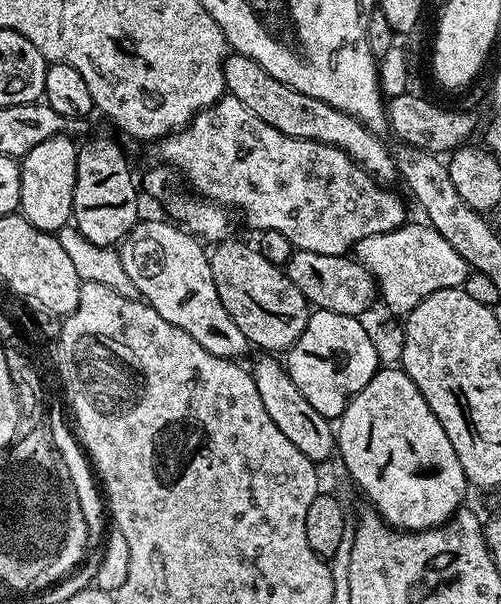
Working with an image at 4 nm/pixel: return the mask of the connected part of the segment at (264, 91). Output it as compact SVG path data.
M234 51L228 52L227 58L223 60L223 74L226 92L241 99L241 103L245 103L245 107L249 107L249 111L253 111L257 119L269 123L269 127L281 131L281 135L335 145L343 149L380 185L391 187L396 184L394 181L400 180L392 150L387 150L383 139L365 128L353 115L343 113L337 107L329 107L329 103L313 99L313 95L305 95L281 83L281 79L273 79L273 75L265 71L265 67Z

